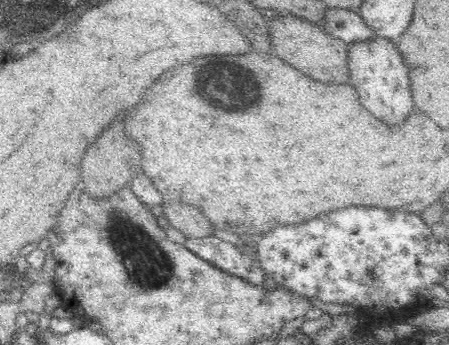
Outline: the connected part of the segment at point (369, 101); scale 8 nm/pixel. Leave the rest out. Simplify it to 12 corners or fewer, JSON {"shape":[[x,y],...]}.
{"shape":[[387,39],[353,43],[351,85],[387,125],[413,113],[409,69]]}

